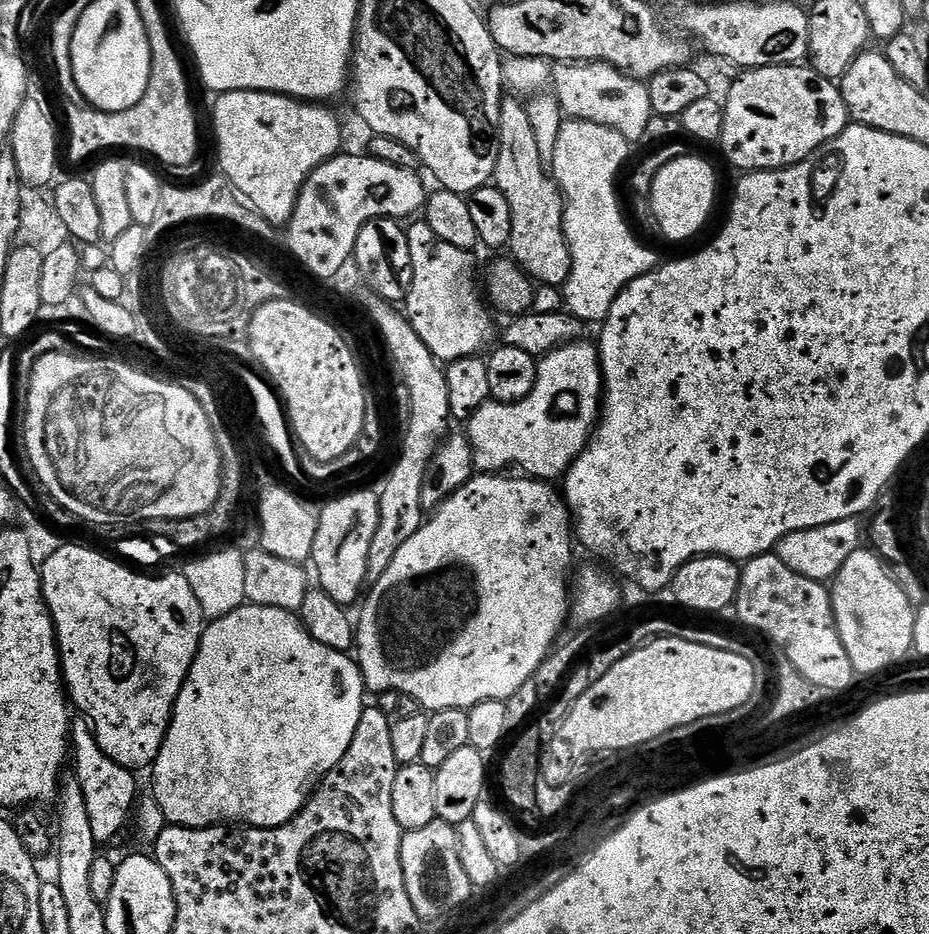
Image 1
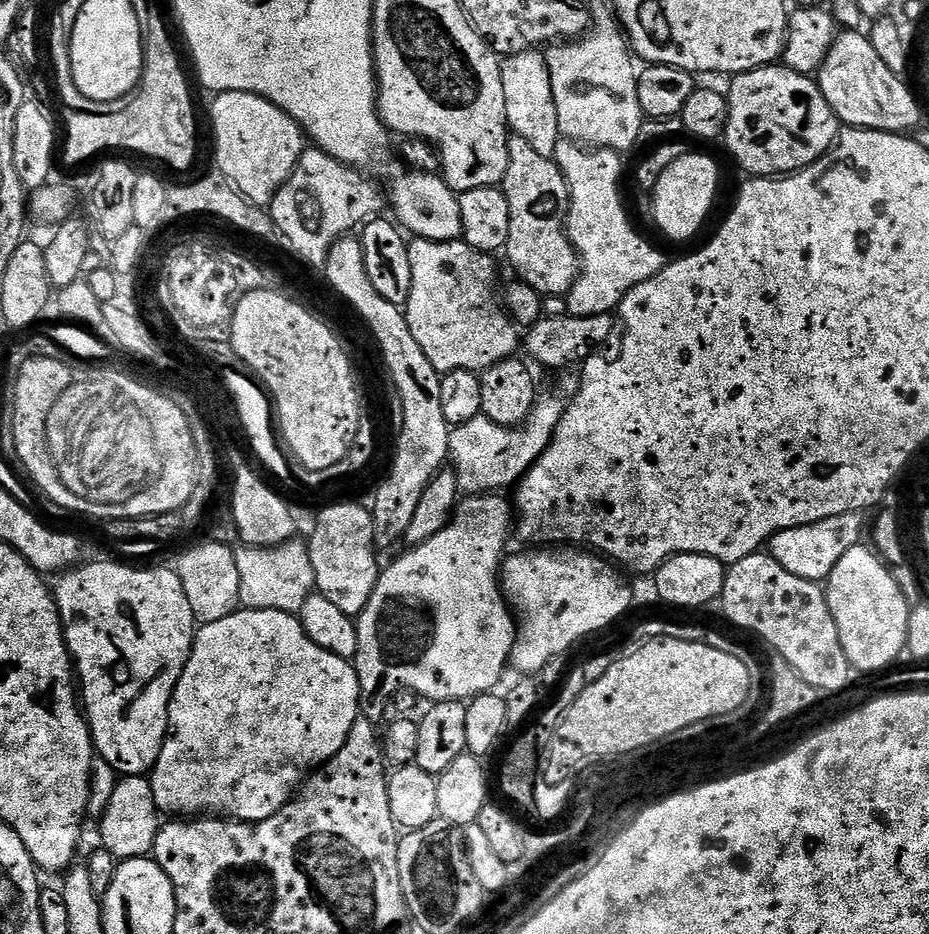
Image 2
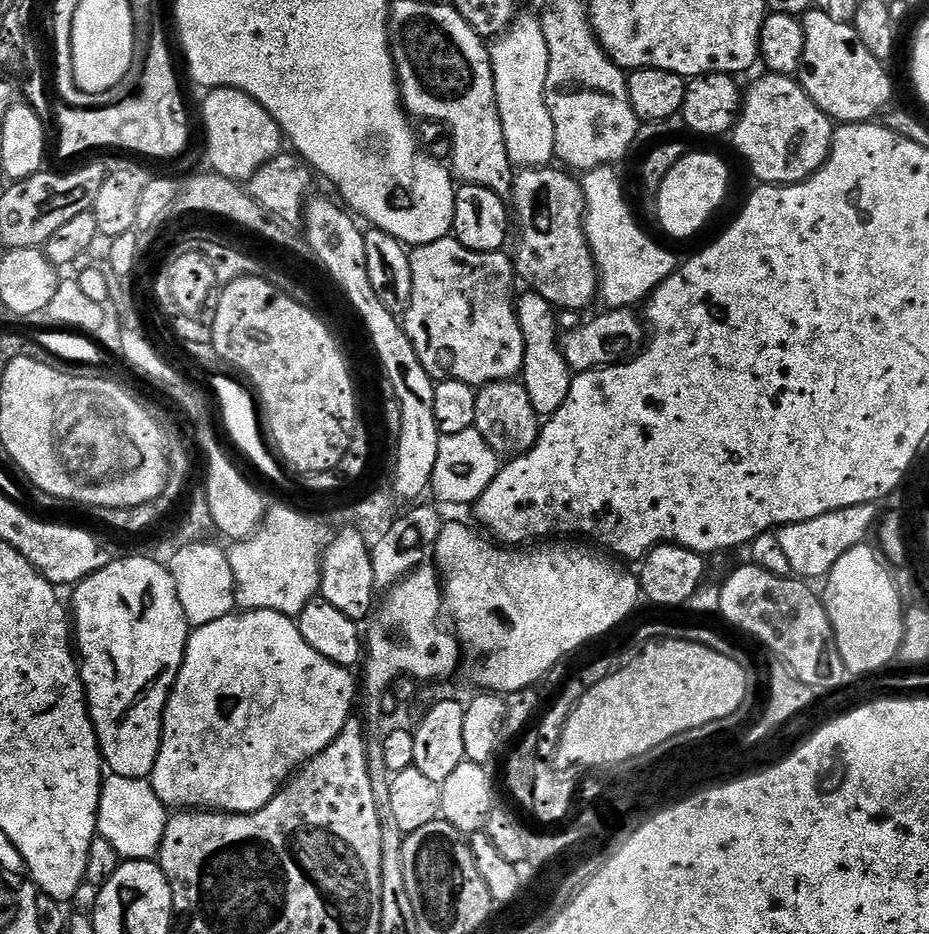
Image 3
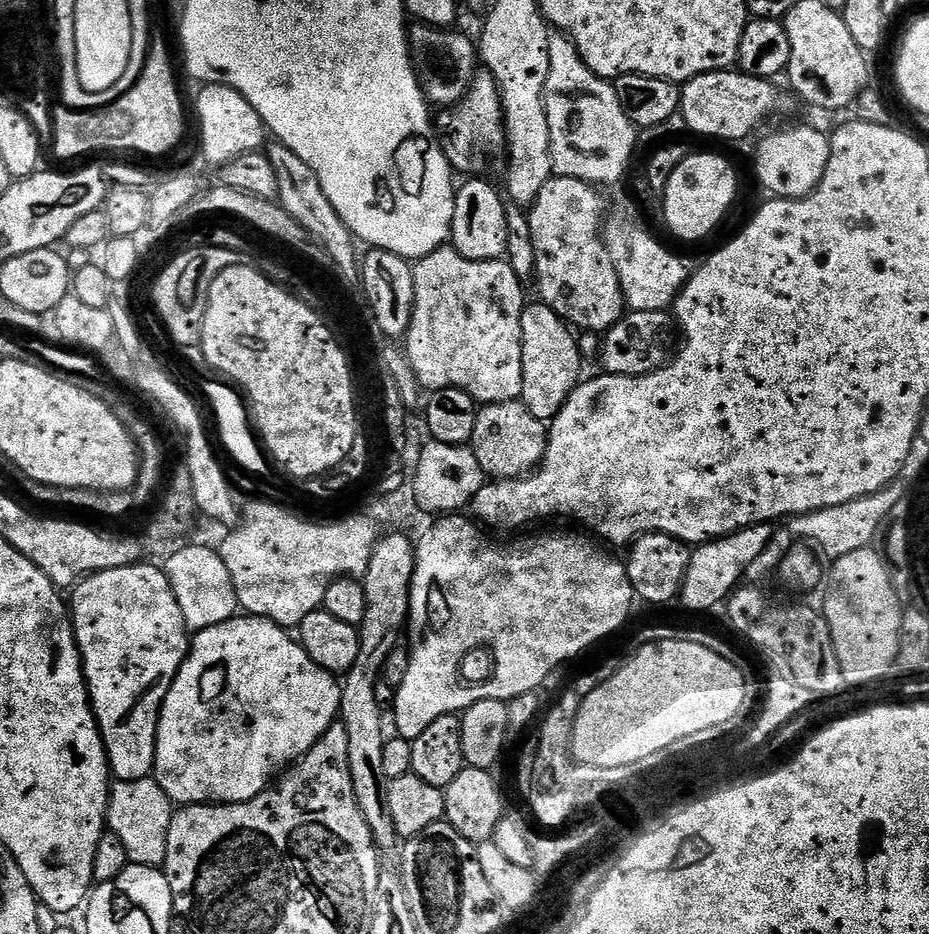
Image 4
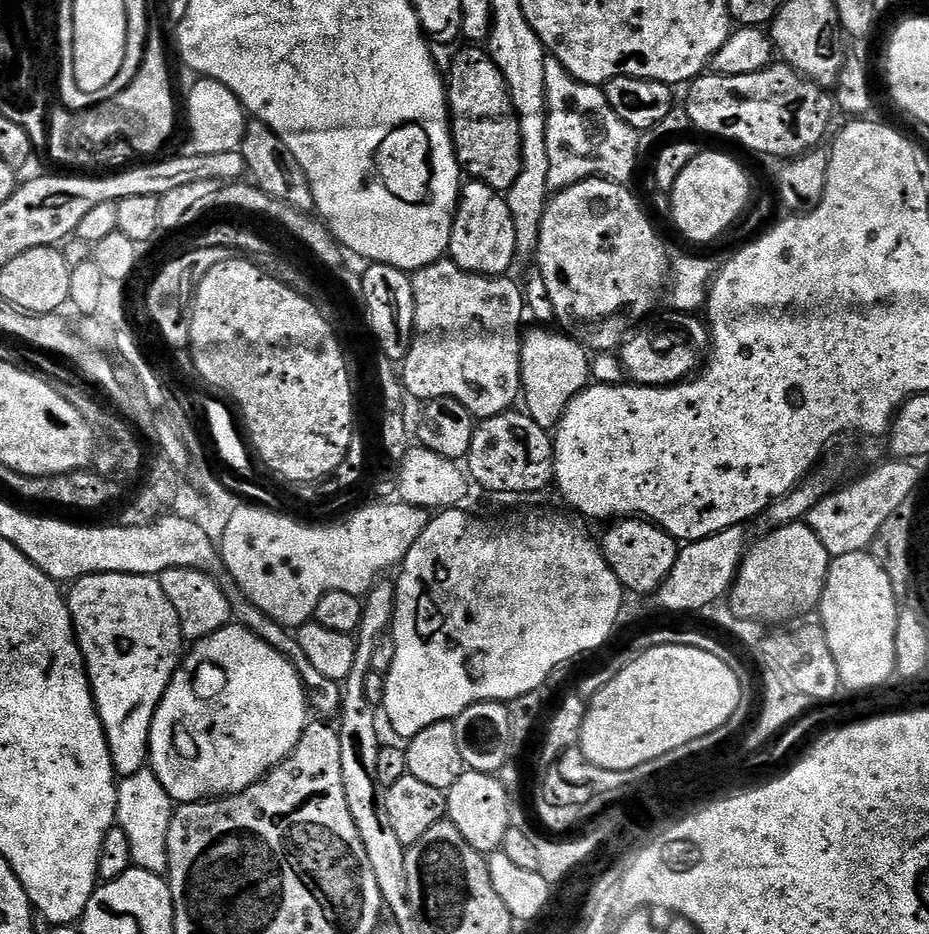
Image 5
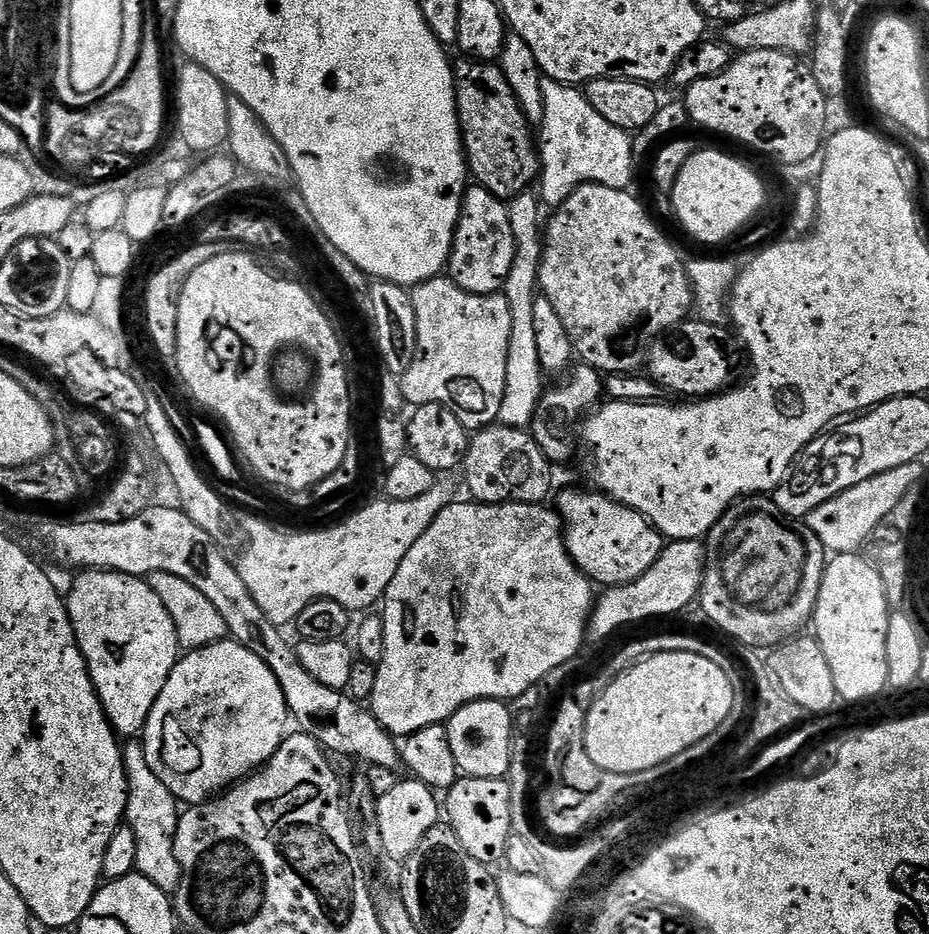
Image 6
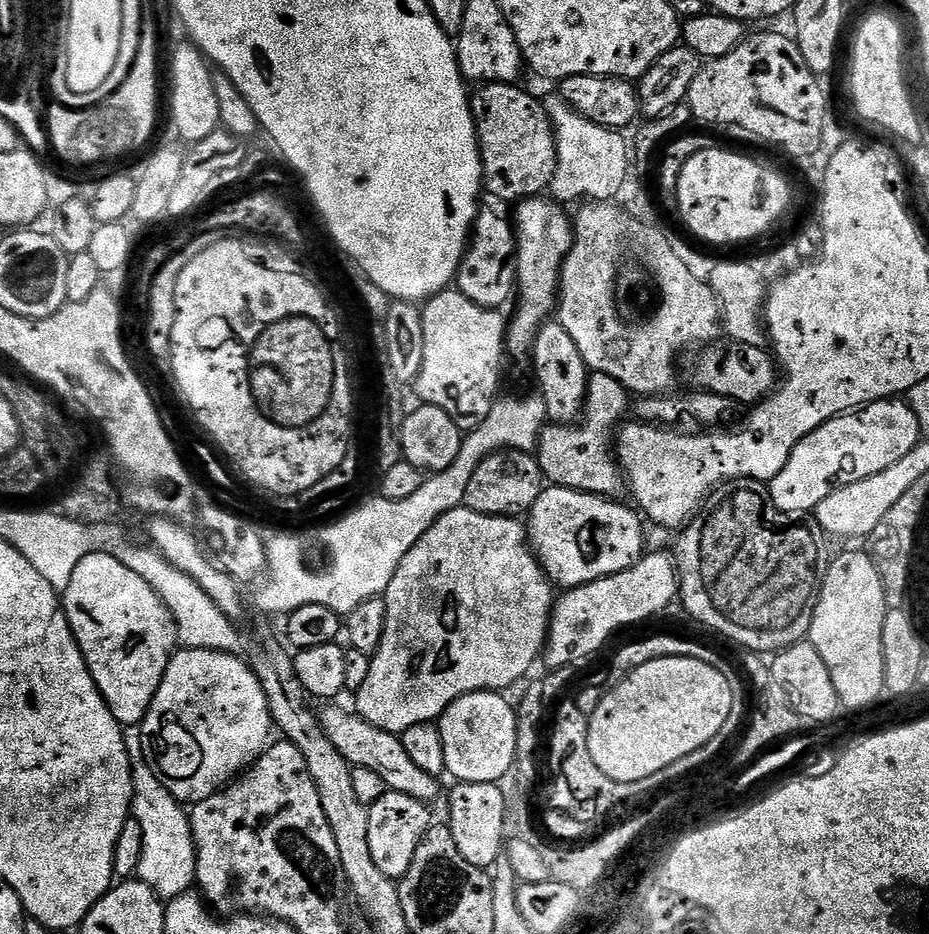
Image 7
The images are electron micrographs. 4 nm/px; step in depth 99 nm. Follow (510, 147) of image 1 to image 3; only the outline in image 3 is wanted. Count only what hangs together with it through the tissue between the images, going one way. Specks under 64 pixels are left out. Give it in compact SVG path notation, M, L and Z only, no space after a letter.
M556 166L546 168L525 168L515 173L512 181L511 207L514 218L520 222L520 249L514 252L514 263L519 279L528 283L531 291L538 293L557 310L569 308L576 312L588 308L598 300L598 277L596 263L584 233L584 191L575 175Z

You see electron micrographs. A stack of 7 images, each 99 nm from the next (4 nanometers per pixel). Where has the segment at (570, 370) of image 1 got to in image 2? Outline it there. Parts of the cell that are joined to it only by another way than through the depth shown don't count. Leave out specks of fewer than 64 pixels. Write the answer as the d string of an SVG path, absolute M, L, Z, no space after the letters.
M540 394L522 427L507 428L490 422L490 418L483 414L465 424L455 425L448 434L448 454L450 468L456 473L461 493L492 494L504 490L500 488L511 489L550 446L565 407L565 397Z

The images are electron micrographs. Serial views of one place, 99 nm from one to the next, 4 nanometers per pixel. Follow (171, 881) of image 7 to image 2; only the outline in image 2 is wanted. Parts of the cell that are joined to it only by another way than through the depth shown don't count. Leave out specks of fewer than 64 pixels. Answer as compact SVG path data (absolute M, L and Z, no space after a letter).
M147 775L120 776L98 824L99 843L117 862L151 857L156 847L156 836L162 827L162 816L156 807L151 779Z

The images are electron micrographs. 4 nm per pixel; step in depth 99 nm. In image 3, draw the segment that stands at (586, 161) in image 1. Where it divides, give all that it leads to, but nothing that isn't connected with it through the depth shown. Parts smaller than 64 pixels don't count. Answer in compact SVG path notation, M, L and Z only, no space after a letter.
M605 166L583 173L580 185L584 191L584 233L596 263L599 303L608 310L635 309L636 304L643 305L657 286L675 274L678 259L636 225L616 171L615 167Z

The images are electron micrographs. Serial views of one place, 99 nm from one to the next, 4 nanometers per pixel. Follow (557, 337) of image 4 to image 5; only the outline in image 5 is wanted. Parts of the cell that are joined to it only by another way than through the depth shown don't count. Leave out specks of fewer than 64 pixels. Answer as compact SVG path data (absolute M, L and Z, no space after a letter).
M532 326L532 328L523 333L520 341L520 387L522 389L522 408L528 413L538 426L549 430L555 429L559 424L566 406L581 392L583 388L588 387L592 375L592 365L590 363L590 353L584 345L579 344L571 336L563 331L548 332L547 327Z

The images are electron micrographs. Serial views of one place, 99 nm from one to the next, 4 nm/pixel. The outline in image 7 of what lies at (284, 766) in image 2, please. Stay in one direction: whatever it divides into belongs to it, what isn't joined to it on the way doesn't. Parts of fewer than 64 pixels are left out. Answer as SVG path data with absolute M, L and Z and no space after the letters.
M201 648L177 651L168 664L158 686L158 694L140 728L144 760L169 794L185 806L202 802L220 791L233 778L251 768L264 749L269 747L268 735L274 732L270 706L249 661L240 658L230 652Z

